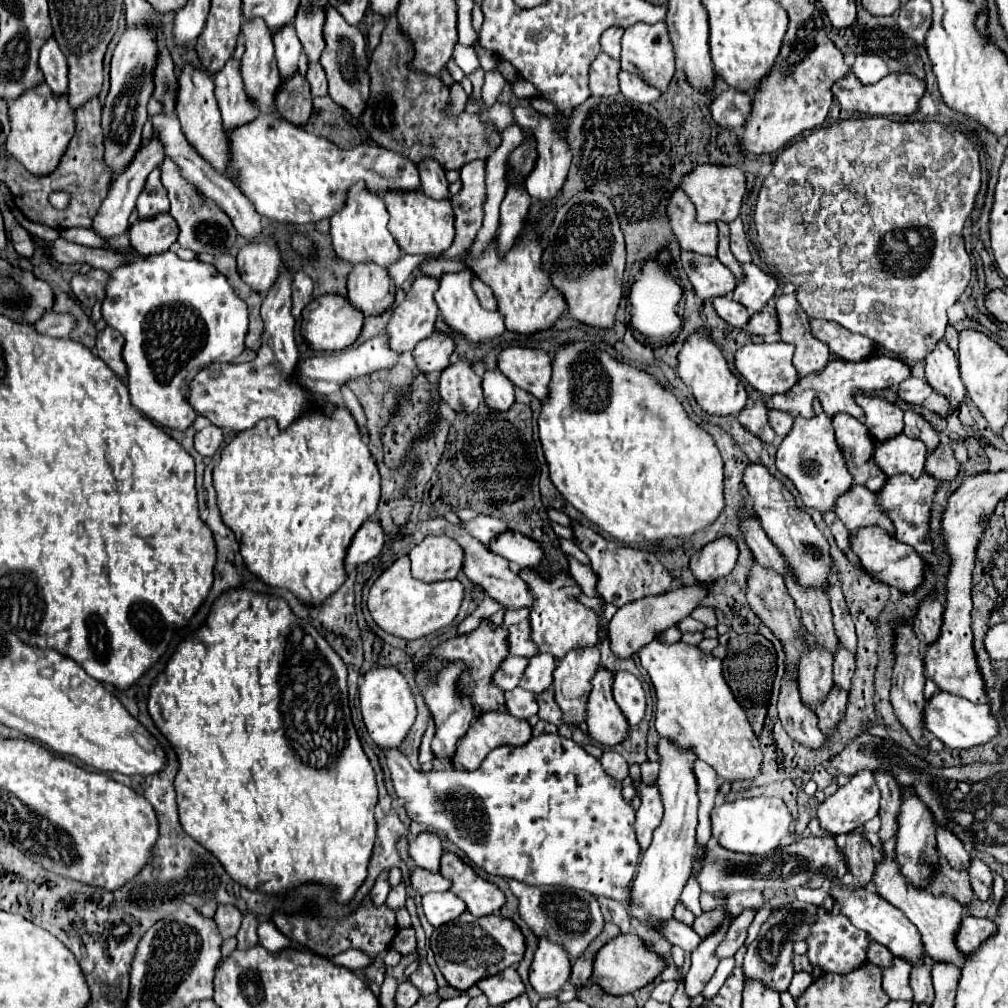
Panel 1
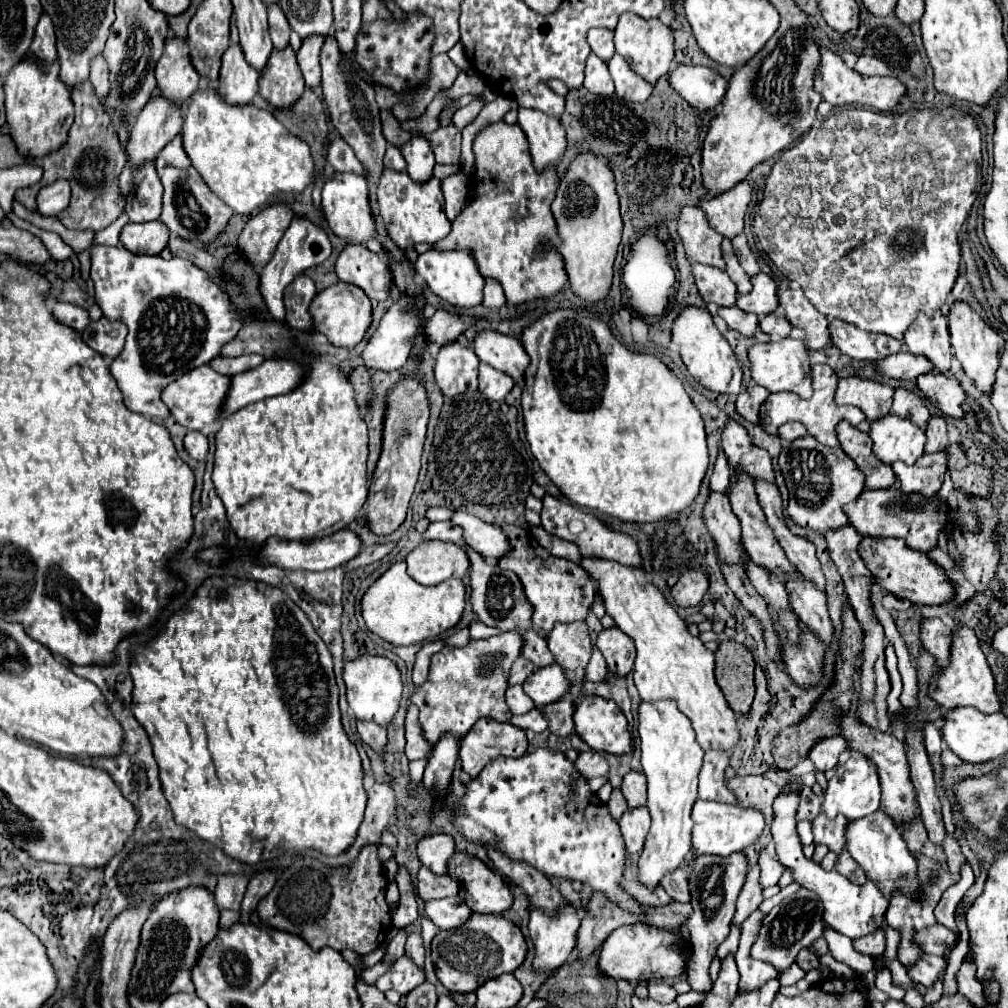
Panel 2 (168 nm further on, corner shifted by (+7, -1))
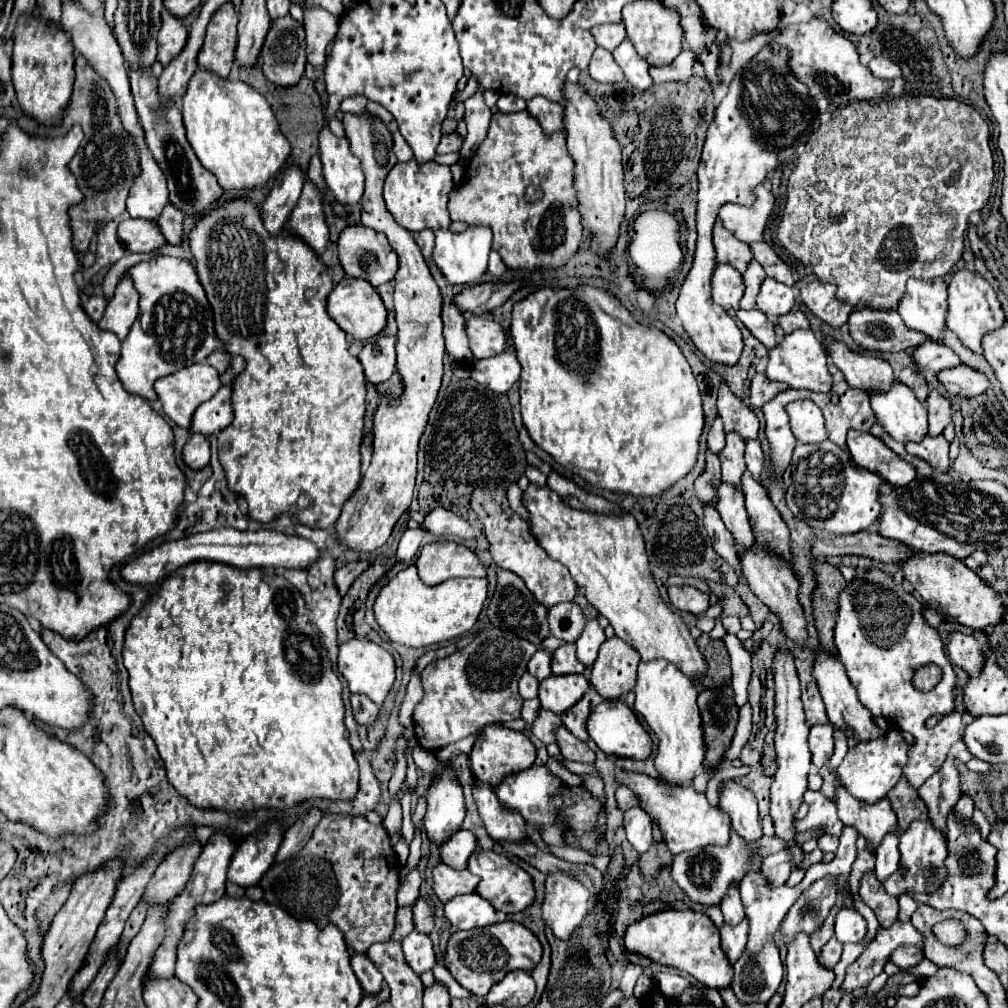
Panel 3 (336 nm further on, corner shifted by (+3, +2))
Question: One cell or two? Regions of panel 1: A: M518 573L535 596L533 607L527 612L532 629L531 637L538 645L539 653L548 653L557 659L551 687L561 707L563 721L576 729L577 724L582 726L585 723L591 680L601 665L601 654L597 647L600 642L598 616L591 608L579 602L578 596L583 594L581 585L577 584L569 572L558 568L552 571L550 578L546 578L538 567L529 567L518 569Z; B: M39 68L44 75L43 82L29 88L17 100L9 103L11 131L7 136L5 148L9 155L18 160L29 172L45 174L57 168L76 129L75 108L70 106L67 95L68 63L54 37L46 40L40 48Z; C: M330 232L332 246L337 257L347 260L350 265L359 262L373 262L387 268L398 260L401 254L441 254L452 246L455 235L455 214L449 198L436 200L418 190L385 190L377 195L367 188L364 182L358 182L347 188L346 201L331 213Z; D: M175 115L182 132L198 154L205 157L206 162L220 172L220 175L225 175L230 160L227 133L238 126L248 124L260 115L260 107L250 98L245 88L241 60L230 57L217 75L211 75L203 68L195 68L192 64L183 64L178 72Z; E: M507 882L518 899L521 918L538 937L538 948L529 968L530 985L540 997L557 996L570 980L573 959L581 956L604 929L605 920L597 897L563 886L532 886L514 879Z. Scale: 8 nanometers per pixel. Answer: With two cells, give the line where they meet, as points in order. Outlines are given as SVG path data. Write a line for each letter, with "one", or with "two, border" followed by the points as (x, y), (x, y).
A: two, border (596, 645), (586, 645), (570, 649), (557, 661)
B: two, border (43, 82), (56, 94), (66, 93)
C: two, border (381, 195), (382, 203), (388, 215), (386, 227), (402, 253)
D: two, border (213, 75), (214, 97), (220, 113), (222, 127), (227, 132)
E: two, border (538, 937), (546, 934), (559, 943), (572, 959)

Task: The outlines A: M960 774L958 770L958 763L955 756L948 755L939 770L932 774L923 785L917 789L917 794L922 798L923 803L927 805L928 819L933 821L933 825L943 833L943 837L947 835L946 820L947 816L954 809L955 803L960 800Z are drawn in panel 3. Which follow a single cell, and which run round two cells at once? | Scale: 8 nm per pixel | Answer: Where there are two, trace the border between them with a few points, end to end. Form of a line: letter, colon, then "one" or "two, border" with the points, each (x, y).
A: one

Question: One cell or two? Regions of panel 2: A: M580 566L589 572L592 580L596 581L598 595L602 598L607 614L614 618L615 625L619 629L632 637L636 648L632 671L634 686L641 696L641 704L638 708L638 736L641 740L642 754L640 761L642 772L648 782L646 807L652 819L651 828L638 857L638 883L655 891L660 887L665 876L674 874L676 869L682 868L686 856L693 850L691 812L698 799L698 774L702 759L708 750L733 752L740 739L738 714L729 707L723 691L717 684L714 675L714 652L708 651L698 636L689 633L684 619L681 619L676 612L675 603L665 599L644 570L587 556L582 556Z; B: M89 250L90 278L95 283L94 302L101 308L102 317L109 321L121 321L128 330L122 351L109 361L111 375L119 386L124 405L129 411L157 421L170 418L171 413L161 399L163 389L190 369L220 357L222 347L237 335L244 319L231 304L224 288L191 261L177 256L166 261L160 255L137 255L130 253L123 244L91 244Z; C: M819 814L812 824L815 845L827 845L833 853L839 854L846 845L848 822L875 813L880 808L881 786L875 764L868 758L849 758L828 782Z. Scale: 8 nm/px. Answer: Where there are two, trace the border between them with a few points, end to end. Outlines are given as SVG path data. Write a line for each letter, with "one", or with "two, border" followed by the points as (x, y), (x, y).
A: two, border (641, 700), (671, 700), (688, 718), (694, 731), (695, 739), (704, 752)
B: one
C: two, border (821, 812), (830, 819), (842, 815), (848, 821)

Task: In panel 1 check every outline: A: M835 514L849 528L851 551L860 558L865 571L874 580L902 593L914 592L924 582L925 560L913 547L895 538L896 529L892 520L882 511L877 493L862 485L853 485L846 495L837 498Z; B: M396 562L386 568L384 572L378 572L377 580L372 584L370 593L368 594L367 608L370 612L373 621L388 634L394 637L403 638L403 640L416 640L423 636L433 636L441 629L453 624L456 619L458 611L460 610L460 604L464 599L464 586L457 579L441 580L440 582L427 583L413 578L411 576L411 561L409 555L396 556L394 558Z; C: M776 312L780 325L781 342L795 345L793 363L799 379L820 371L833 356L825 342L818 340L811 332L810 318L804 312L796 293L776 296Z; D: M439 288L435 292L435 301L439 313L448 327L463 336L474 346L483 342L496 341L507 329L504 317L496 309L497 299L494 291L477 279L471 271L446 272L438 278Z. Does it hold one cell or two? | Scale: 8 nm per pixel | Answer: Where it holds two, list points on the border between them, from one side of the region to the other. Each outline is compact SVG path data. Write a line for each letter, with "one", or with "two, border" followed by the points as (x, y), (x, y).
A: two, border (851, 533), (863, 526), (877, 525), (894, 537)
B: one
C: one
D: two, border (474, 276), (471, 279), (471, 284), (479, 302), (488, 309), (495, 309)

